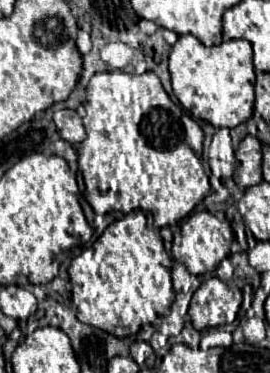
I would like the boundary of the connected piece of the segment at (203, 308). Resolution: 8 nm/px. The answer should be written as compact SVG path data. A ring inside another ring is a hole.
M216 277L204 281L192 295L188 315L196 331L232 323L242 303L242 291Z

